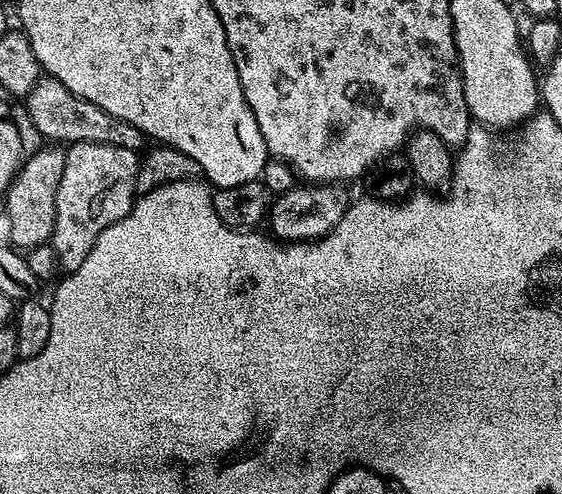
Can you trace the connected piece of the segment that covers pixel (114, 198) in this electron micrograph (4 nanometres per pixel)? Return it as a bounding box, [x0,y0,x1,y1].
[50,142,140,273]

